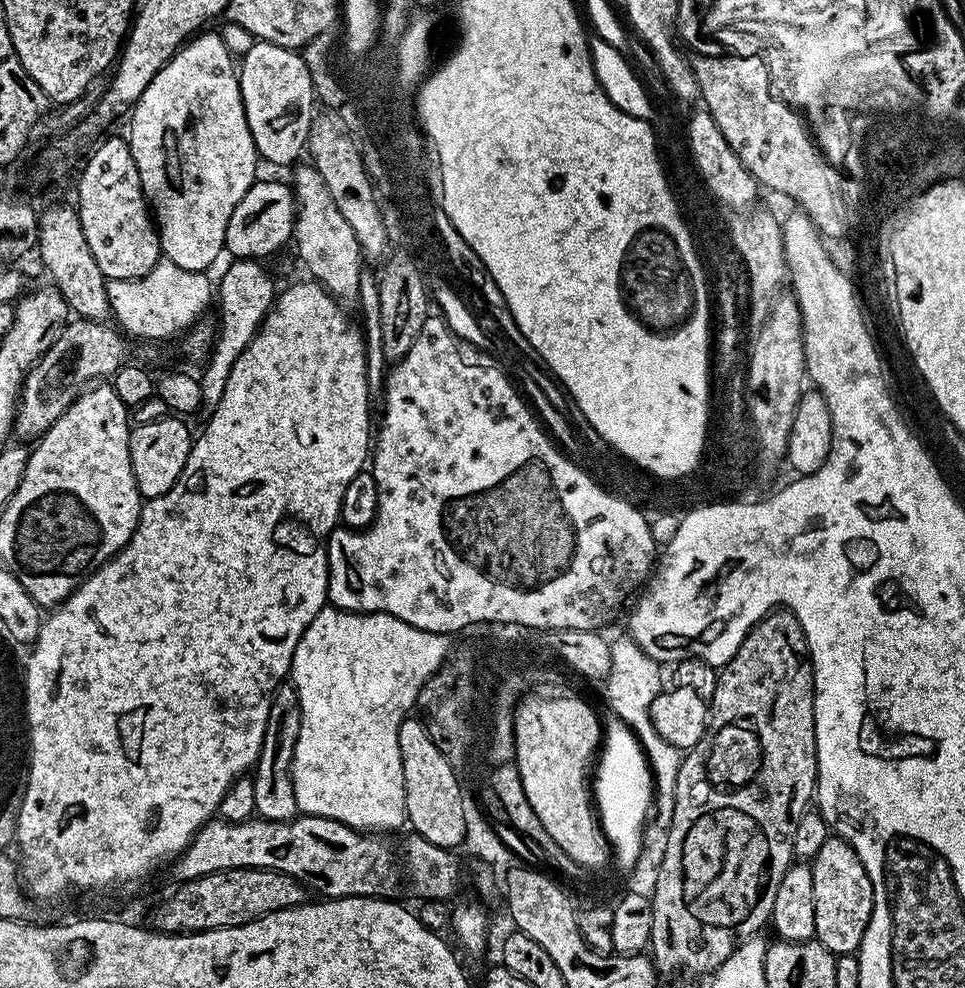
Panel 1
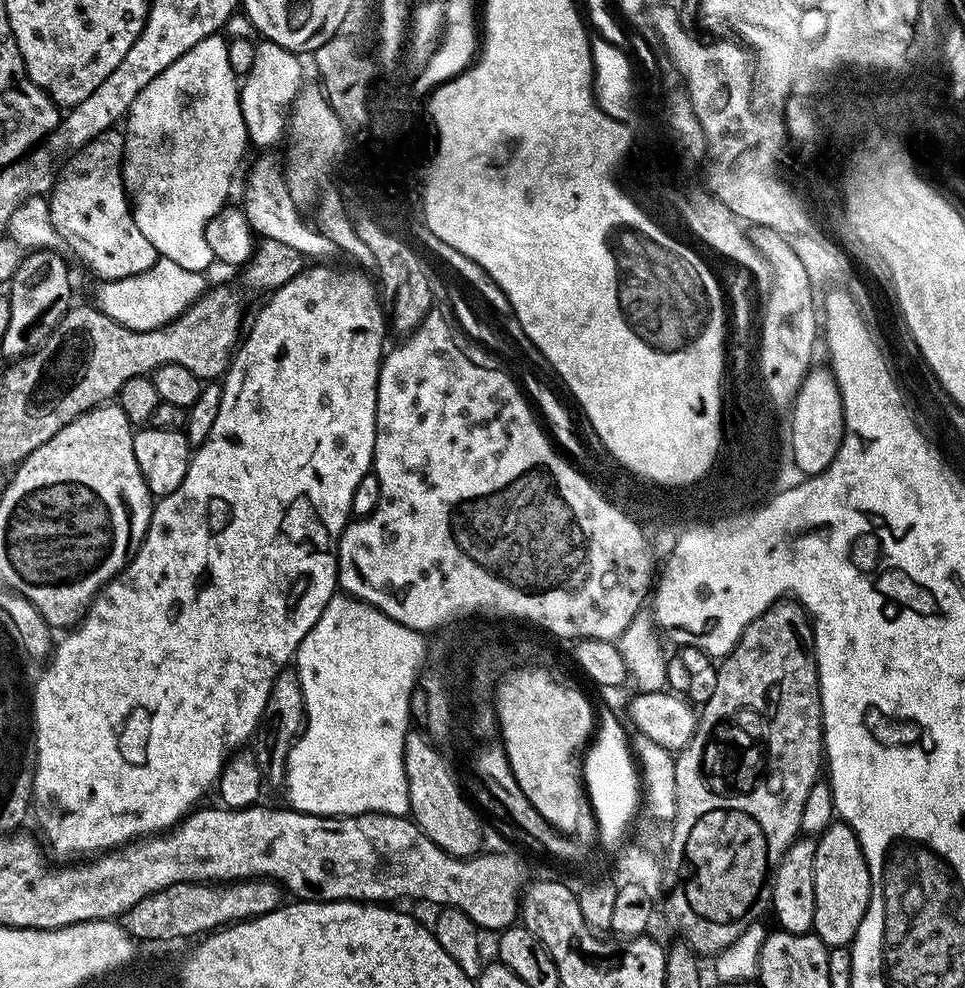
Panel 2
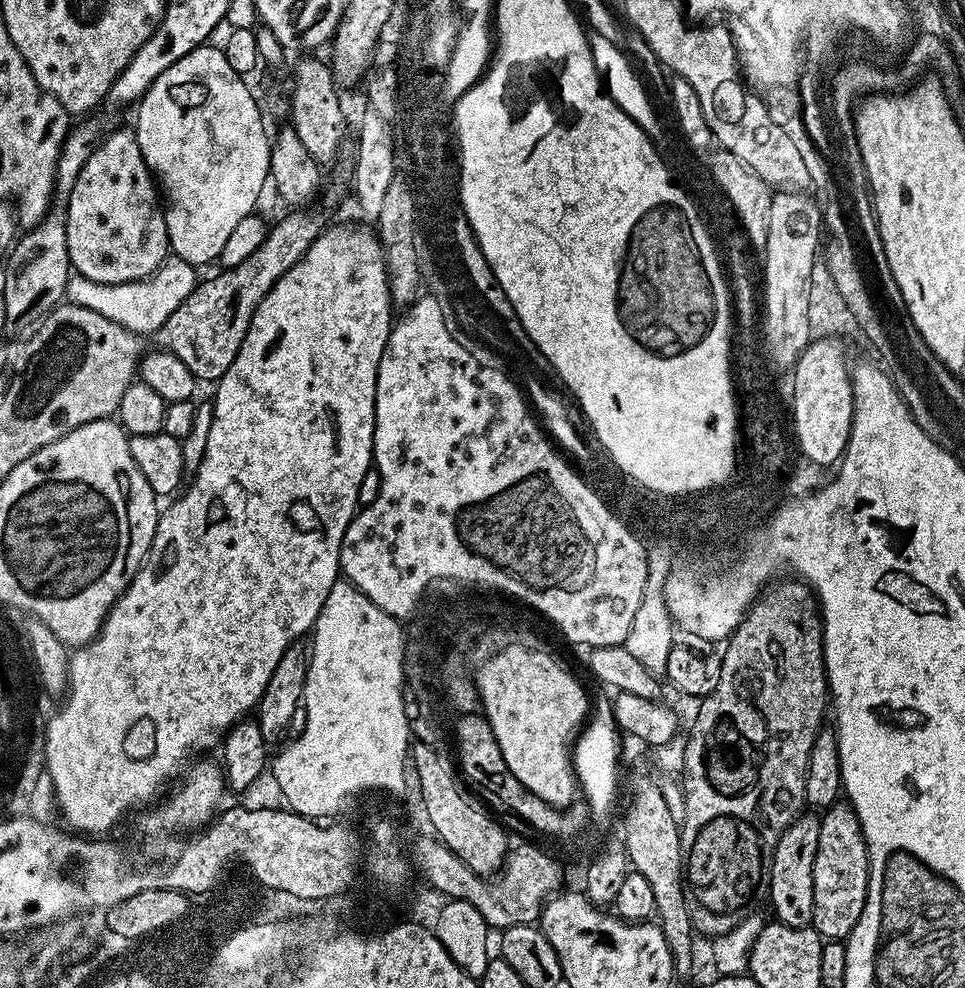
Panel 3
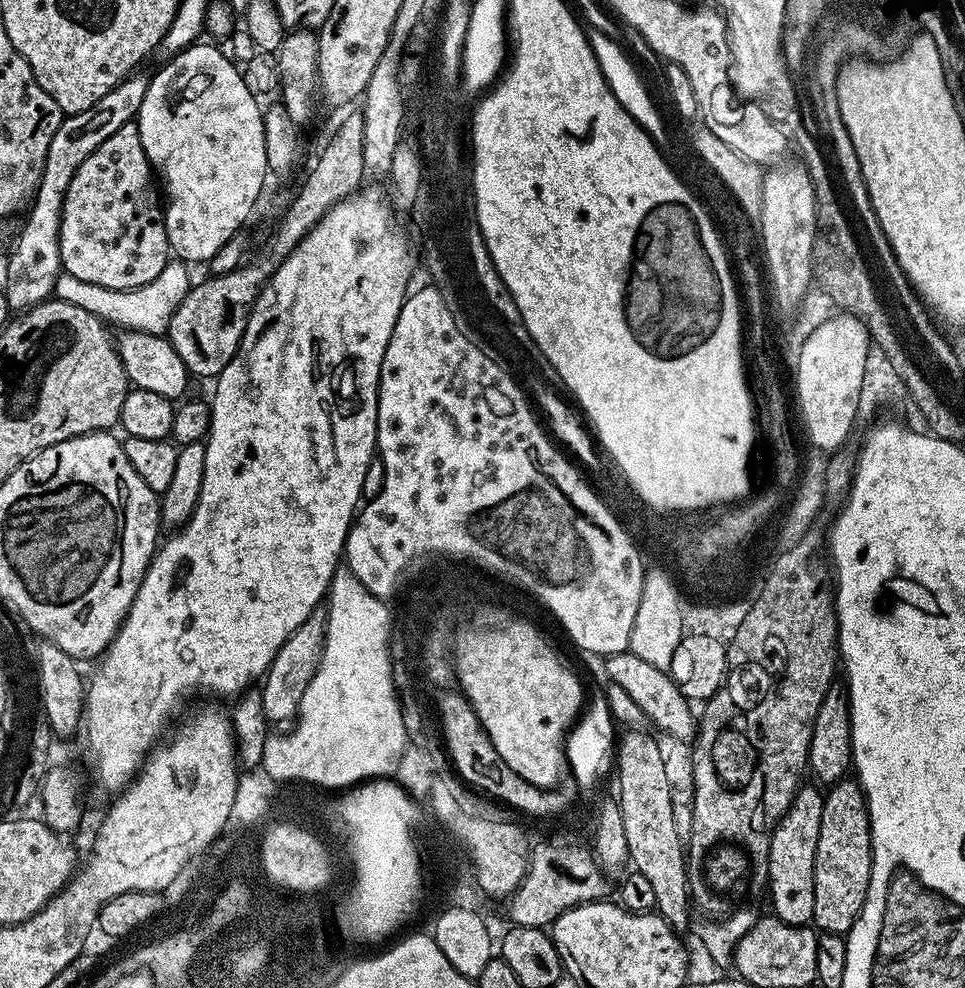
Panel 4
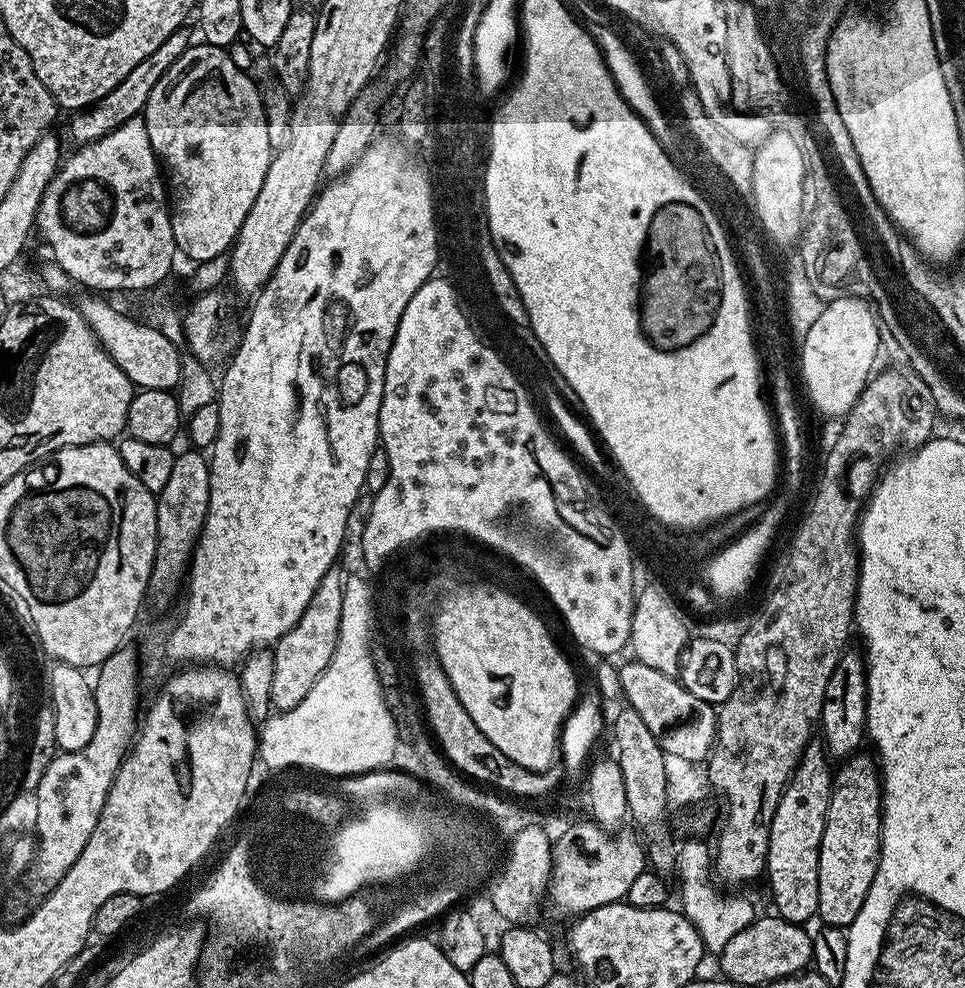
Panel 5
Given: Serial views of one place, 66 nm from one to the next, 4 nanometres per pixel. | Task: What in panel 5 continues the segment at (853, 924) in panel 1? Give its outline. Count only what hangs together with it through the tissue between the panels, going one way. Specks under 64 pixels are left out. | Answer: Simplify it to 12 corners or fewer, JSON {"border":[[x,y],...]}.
{"border":[[871,755],[835,769],[818,858],[818,916],[847,929],[880,861]]}

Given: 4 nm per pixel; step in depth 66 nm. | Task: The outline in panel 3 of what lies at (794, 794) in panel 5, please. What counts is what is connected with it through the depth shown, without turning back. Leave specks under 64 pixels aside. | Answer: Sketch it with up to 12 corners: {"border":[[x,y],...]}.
{"border":[[801,814],[778,838],[770,905],[786,926],[814,910],[820,816]]}

